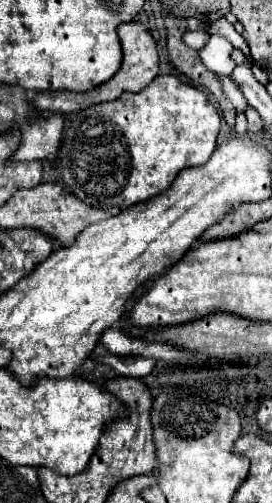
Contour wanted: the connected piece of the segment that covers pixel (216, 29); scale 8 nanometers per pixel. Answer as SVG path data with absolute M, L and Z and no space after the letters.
M221 18L205 28L209 35L219 34L229 40L235 48L249 48L242 35L235 31L234 26L225 18Z

